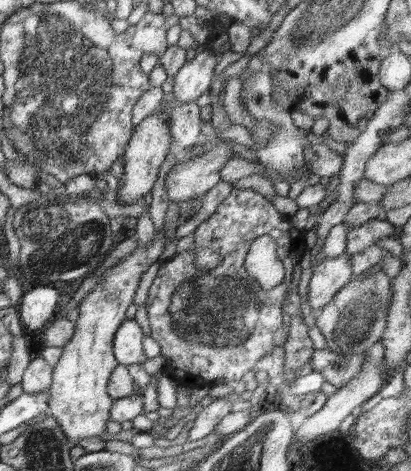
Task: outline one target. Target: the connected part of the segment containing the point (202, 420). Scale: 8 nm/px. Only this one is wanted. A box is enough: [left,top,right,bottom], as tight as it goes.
[184,399,233,441]

